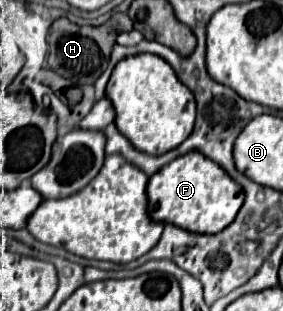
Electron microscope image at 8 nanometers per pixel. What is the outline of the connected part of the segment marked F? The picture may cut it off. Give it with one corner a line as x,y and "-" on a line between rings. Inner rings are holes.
192,150
164,168
160,168
148,180
148,212
158,222
170,222
190,232
200,234
216,234
224,230
236,218
238,210
244,204
244,190
238,182
232,180
220,166
216,166
198,150

